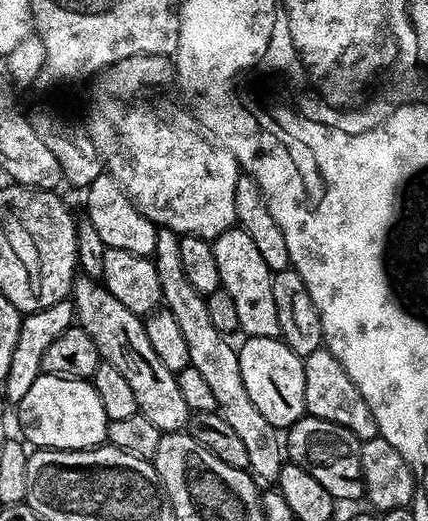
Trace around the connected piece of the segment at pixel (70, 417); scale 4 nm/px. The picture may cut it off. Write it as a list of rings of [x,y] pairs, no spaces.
[[[40,374],[36,377],[36,381],[32,381],[28,393],[24,393],[24,397],[16,404],[16,411],[18,411],[18,423],[22,426],[21,438],[31,448],[52,451],[86,451],[89,447],[100,447],[106,443],[108,420],[104,413],[104,405],[100,405],[100,397],[96,397],[93,382]]]

